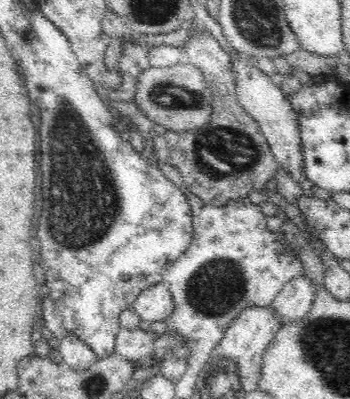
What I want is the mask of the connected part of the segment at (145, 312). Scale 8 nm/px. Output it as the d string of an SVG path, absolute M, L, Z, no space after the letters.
M164 280L151 285L135 299L132 308L144 321L166 321L174 311L169 285Z

